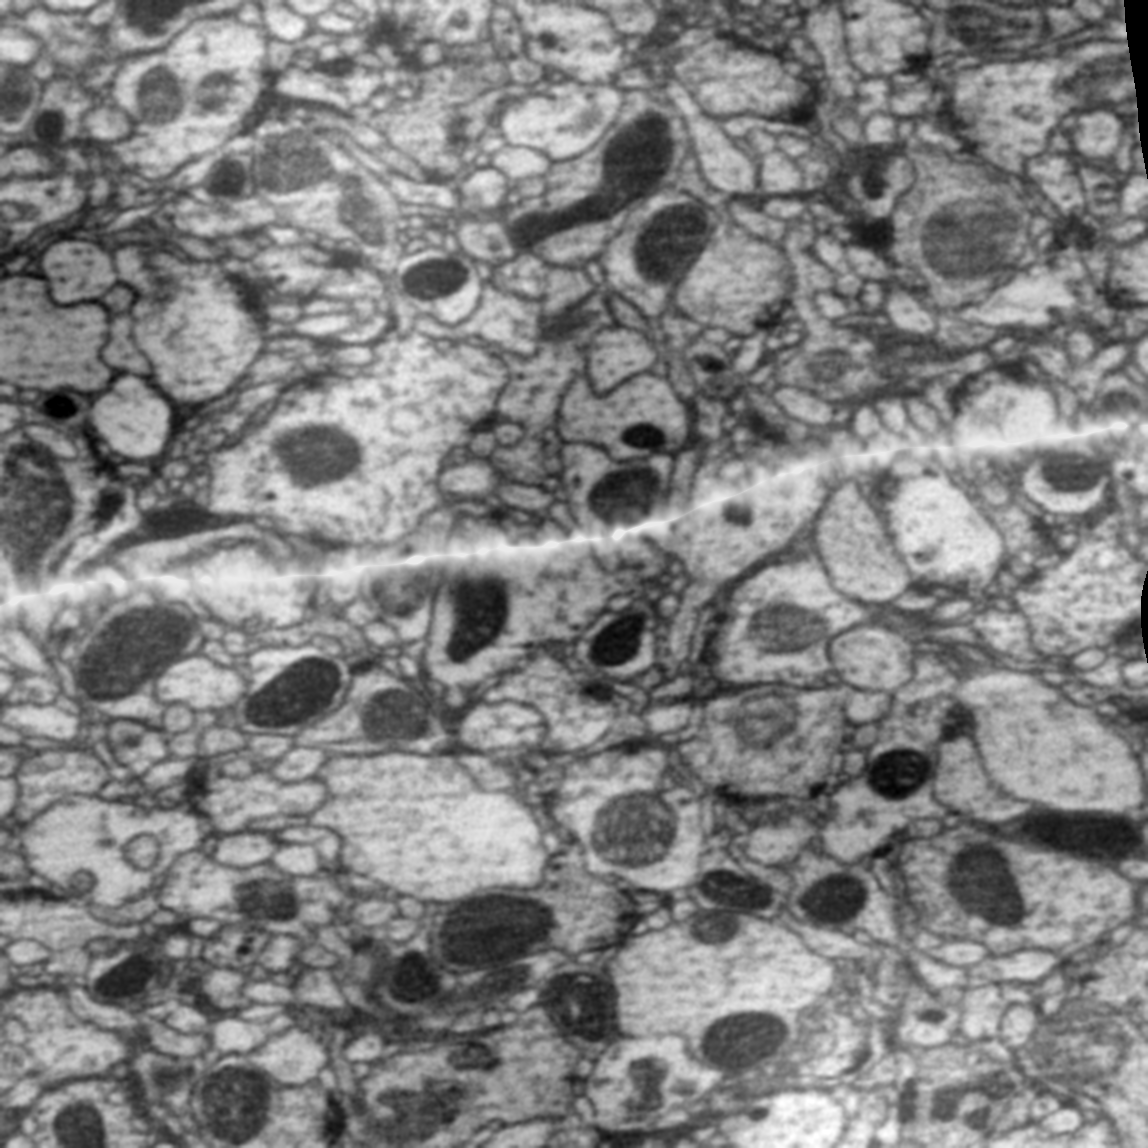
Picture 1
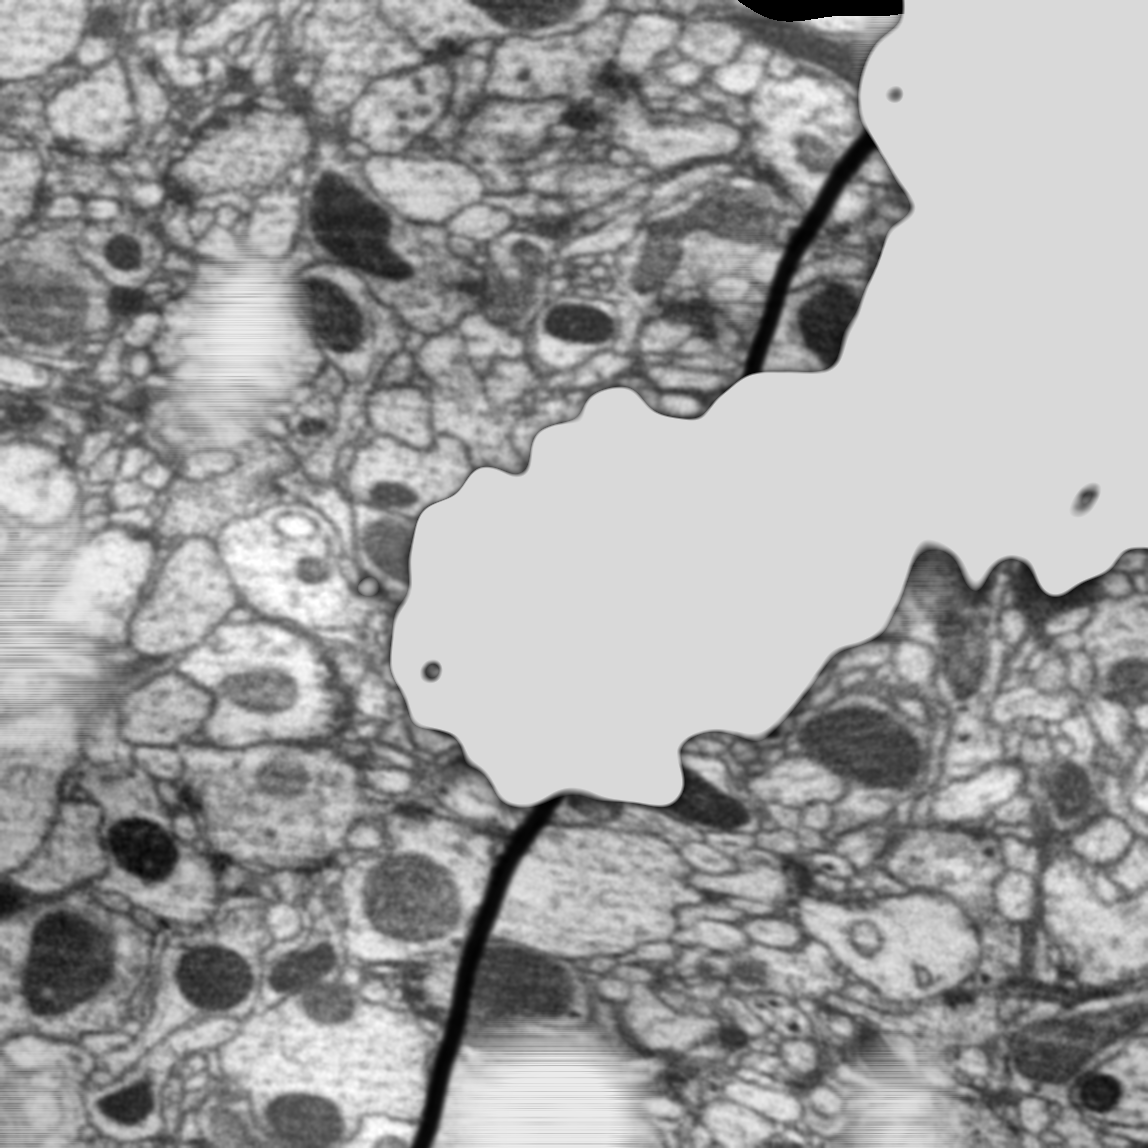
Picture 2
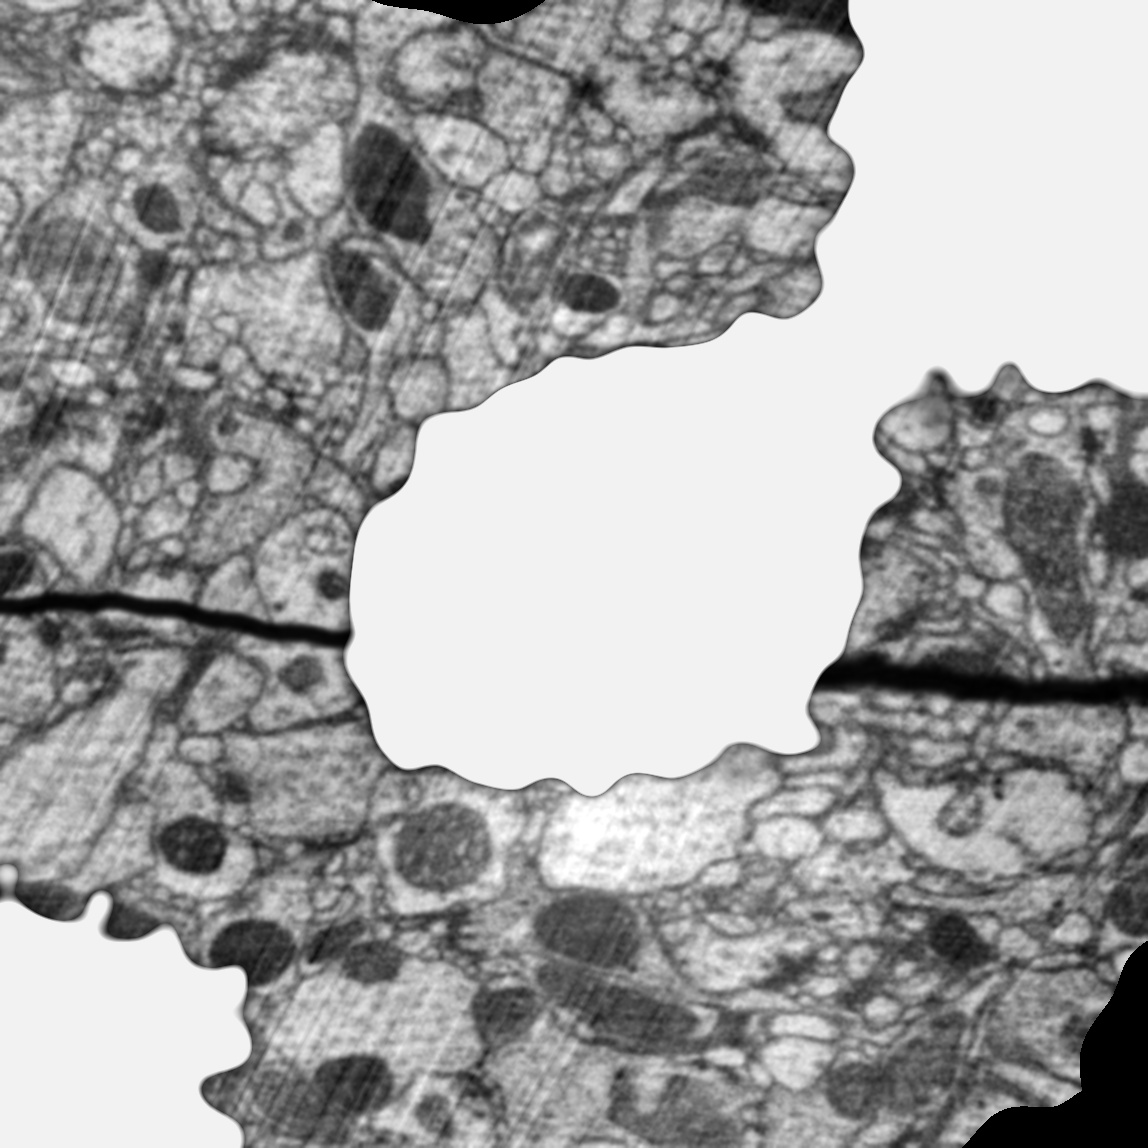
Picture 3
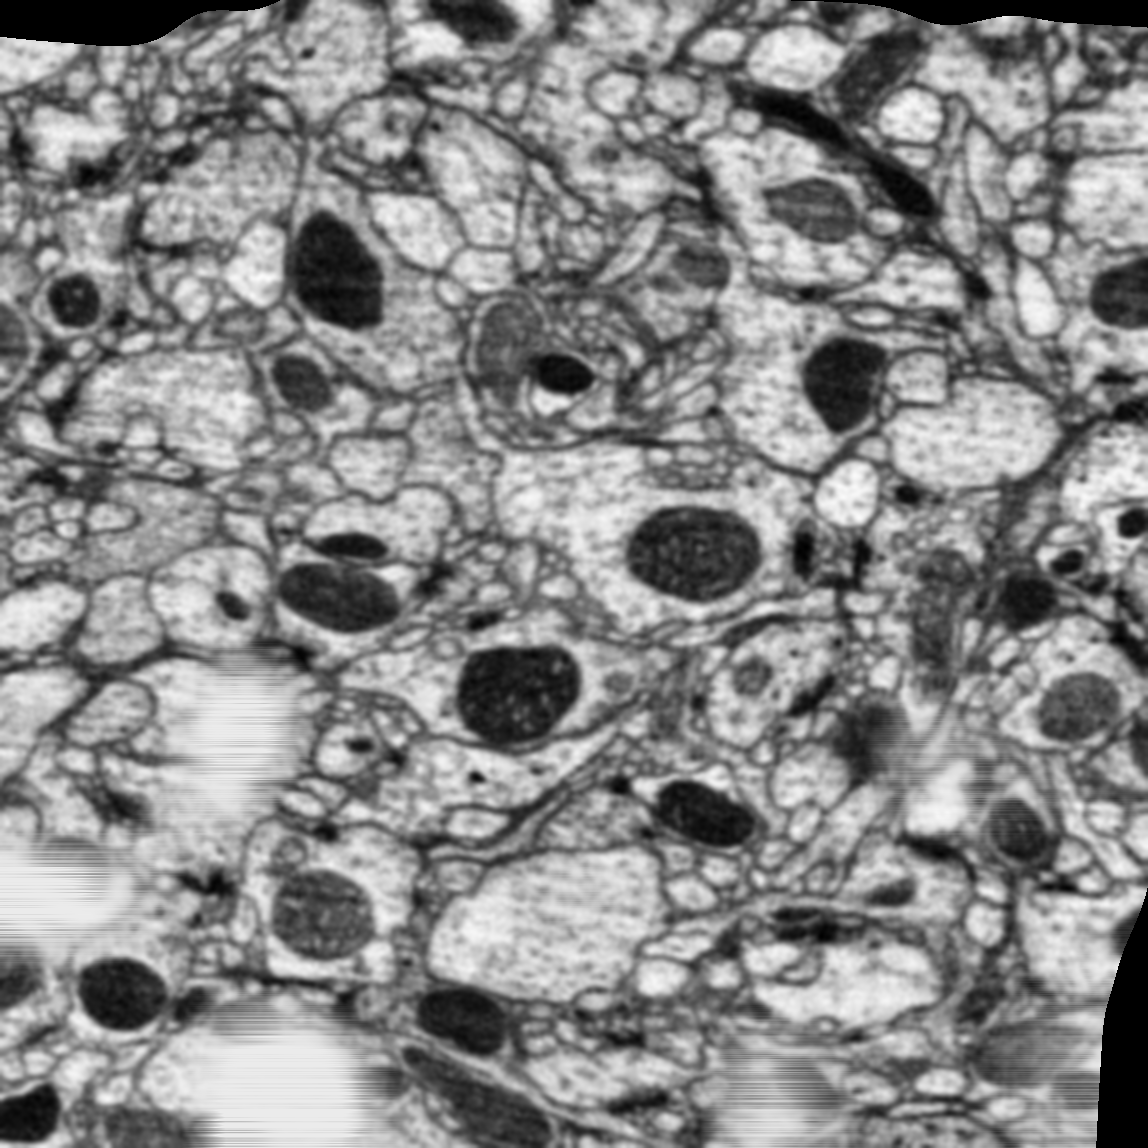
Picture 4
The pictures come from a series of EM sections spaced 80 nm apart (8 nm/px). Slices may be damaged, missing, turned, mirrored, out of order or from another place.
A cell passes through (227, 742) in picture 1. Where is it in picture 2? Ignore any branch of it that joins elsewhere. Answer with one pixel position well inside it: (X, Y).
(779, 842)

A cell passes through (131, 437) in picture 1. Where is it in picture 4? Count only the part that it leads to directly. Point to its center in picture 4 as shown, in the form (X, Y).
(847, 494)

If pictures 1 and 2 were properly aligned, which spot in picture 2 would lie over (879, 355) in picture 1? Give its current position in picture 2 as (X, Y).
(141, 415)

